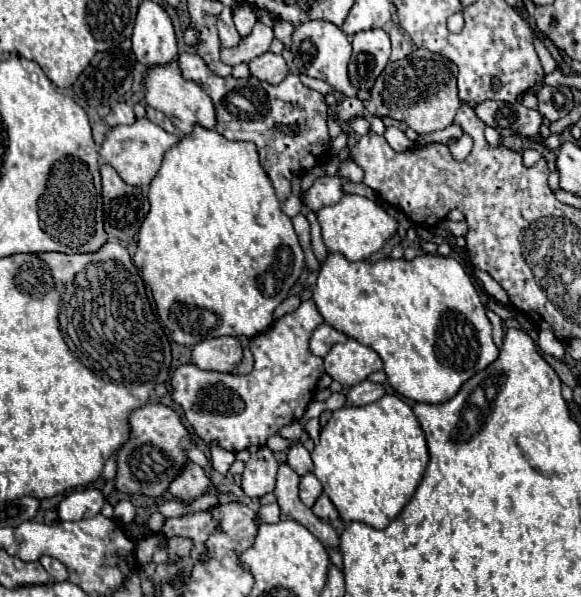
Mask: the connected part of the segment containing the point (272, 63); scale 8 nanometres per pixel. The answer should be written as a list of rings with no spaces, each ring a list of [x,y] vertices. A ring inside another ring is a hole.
[[[270,51],[252,59],[248,65],[250,65],[250,71],[254,77],[258,77],[260,81],[268,81],[272,85],[280,83],[288,75],[288,67],[284,63],[284,57],[274,55]]]

